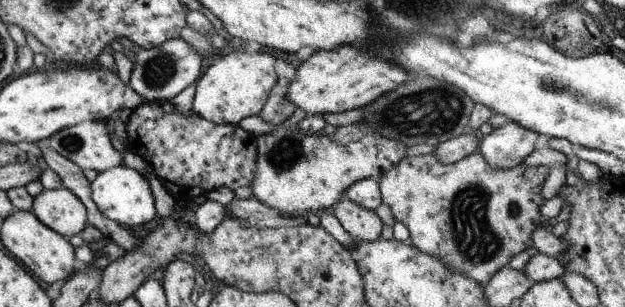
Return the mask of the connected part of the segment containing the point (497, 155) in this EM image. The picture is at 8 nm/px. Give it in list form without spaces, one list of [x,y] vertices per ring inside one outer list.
[[[508,120],[502,127],[493,129],[483,137],[479,152],[490,168],[508,170],[532,154],[538,133],[524,128],[518,122]]]

